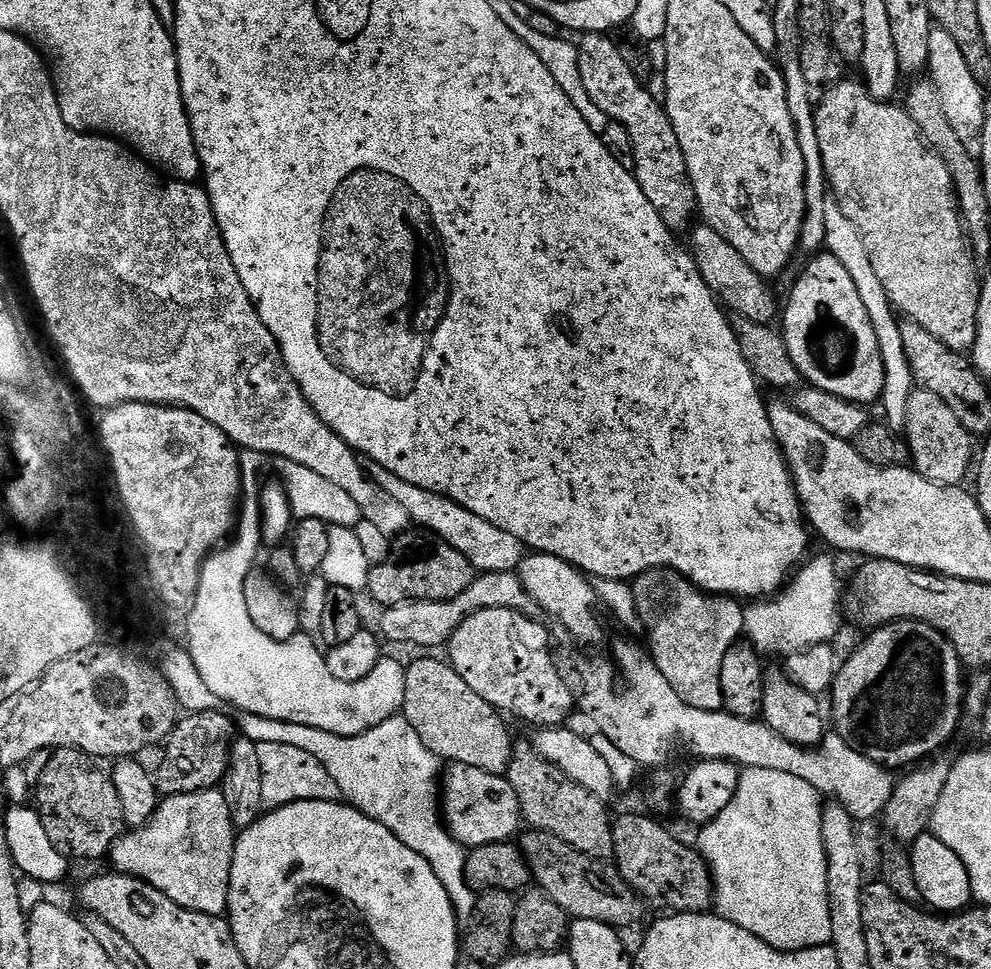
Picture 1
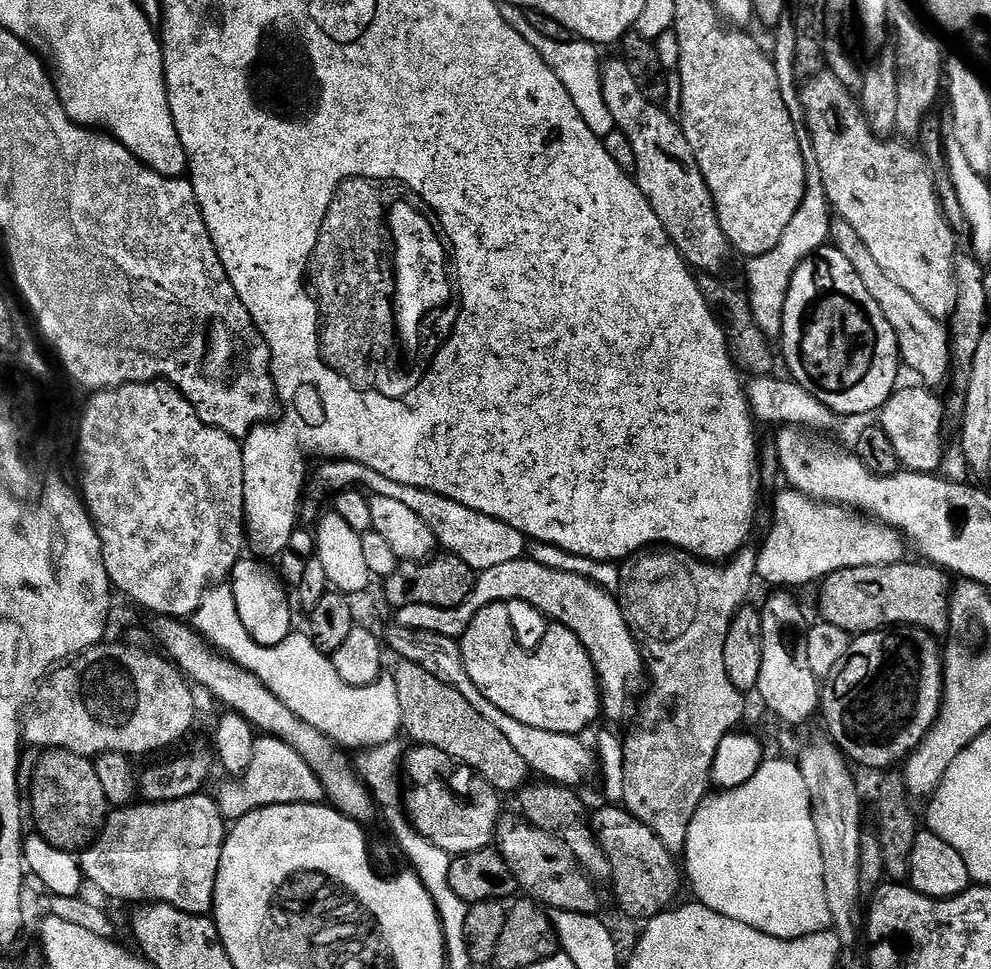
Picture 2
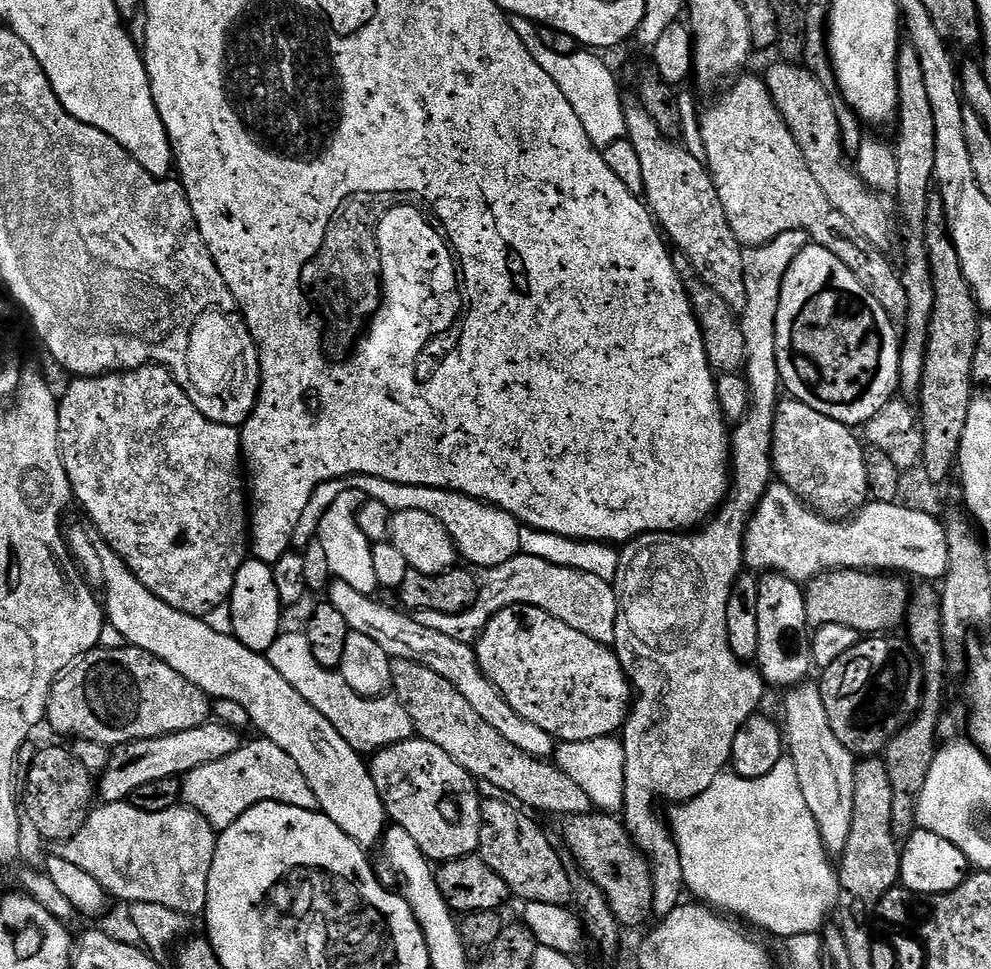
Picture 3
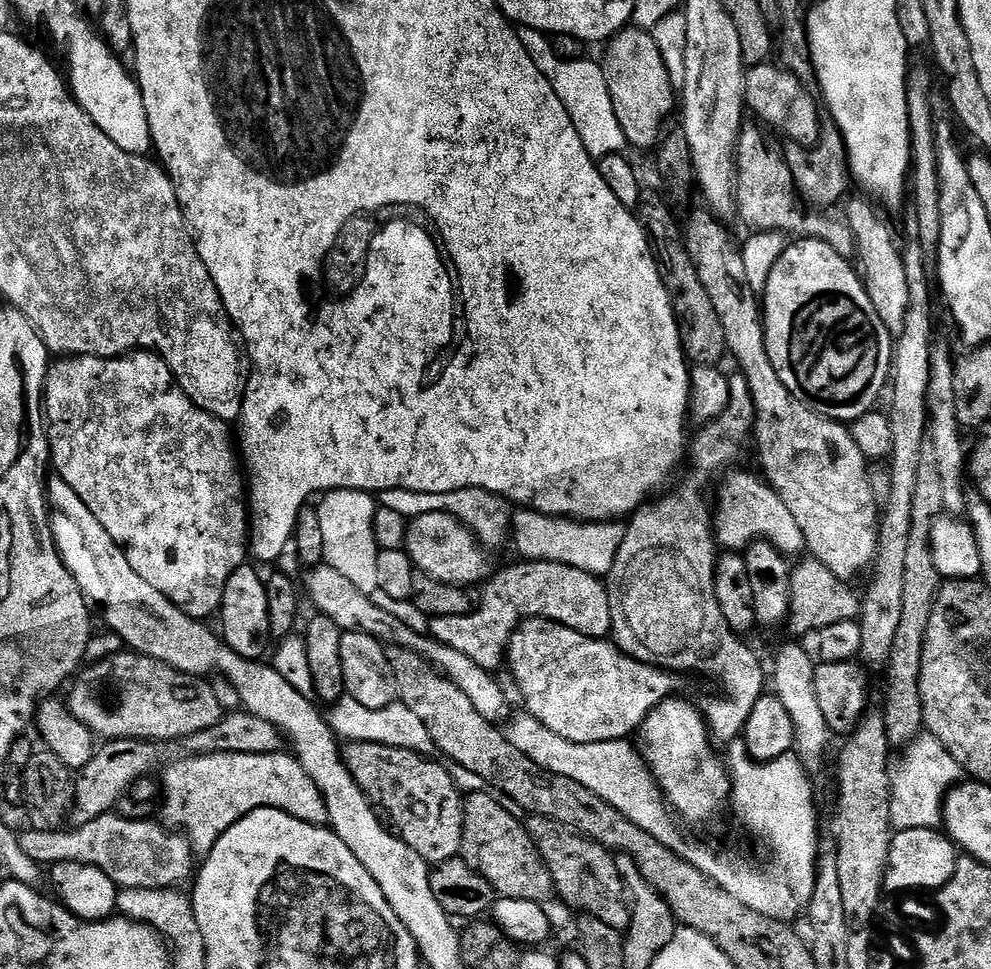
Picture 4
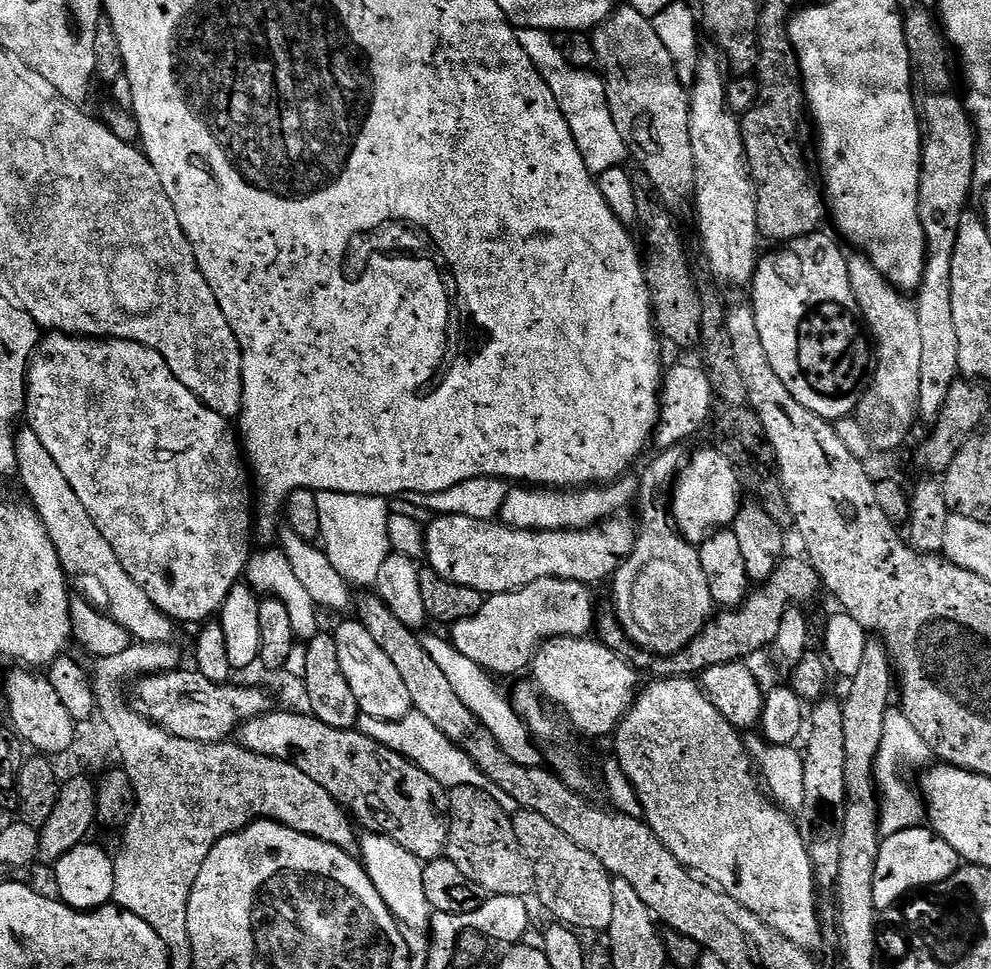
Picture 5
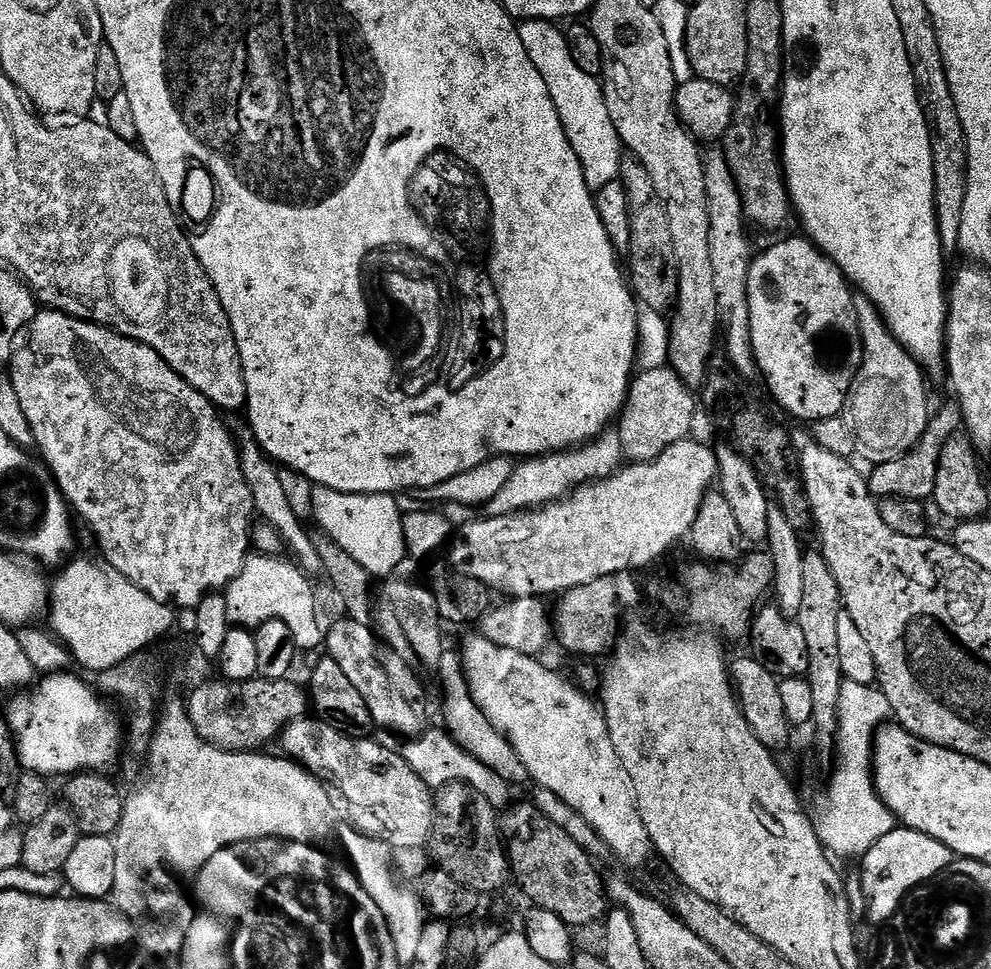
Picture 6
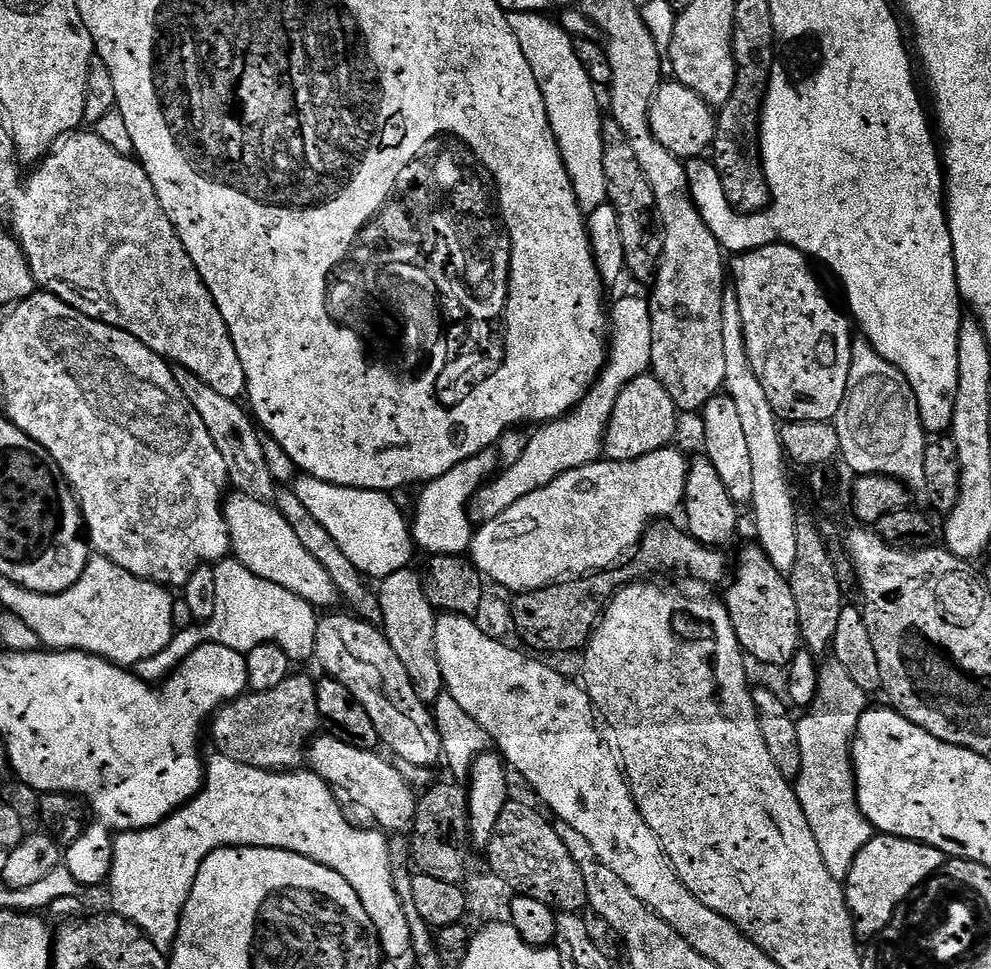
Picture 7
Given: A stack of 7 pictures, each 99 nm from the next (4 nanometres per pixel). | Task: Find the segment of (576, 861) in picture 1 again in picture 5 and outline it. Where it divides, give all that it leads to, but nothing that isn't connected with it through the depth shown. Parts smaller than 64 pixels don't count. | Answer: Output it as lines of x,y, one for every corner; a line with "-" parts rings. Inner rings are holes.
458,786
448,792
448,841
444,856
454,862
470,882
478,882
485,894
523,898
533,895
536,879
532,863
526,858
522,846
518,846
518,838
514,838
512,817
494,802
491,791

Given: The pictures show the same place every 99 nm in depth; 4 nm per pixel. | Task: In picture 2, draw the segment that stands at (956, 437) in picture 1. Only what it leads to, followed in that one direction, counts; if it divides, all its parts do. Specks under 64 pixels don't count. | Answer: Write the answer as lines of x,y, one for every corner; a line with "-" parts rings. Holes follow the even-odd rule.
904,386
897,387
896,391
892,393
892,397
884,403
883,408
880,409
878,413
878,424
879,427
882,427
886,430
886,438
890,438
890,443
893,444
894,450
898,454
898,458
900,459
901,465
909,472
923,472
925,474
932,474
937,471
936,467
939,466
940,463
944,460
944,416
946,417
946,406
945,403
939,400
938,397
935,396
935,391
929,390
924,386
916,386
920,388
904,388

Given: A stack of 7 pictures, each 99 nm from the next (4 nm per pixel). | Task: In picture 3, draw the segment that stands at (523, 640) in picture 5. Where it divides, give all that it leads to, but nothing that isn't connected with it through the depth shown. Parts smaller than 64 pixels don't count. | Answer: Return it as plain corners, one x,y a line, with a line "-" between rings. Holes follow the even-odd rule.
523,554
510,558
510,562
502,562
502,566
487,569
480,580
476,600
466,611
438,614
438,610
422,610
415,613
415,618
426,626
426,630
438,630
438,634
446,634
463,644
472,644
482,634
490,618
498,614
498,610
515,604
529,604
538,610
546,610
546,614
554,614
558,622
566,622
566,626
586,634
586,638
594,638
594,642
599,644
612,646
616,643
614,626
618,618
618,602
615,587
609,581

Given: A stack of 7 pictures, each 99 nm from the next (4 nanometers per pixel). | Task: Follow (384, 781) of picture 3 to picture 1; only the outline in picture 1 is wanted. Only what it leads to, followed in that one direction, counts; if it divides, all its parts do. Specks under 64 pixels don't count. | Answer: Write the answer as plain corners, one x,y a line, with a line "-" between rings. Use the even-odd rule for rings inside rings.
448,764
443,773
442,820
452,837
468,850
511,841
522,828
518,794
514,794
507,775
495,776
461,764

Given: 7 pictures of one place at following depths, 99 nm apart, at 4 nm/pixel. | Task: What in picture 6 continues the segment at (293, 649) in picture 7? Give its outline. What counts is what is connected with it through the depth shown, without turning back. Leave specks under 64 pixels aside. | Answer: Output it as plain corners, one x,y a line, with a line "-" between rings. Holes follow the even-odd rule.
249,558
223,593
228,617
233,625
255,630
261,624
277,620
290,626
297,649
321,647
322,636
316,633
316,592
307,575
291,559

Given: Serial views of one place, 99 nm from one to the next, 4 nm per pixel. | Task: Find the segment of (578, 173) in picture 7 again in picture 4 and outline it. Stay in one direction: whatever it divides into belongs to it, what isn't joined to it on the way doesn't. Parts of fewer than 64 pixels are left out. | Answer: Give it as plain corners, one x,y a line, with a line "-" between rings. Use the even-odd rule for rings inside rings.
521,27
518,35
530,58
534,58
534,66
538,66
548,84
554,86
554,94
562,98
562,106
566,106
570,122
574,122
574,130
578,130
578,138
582,138
582,146
586,146
593,158
623,153
629,142
626,134
622,134
622,126
618,126
618,114
614,114
614,102
606,86
603,67
587,58
560,59
554,54
551,39
537,28

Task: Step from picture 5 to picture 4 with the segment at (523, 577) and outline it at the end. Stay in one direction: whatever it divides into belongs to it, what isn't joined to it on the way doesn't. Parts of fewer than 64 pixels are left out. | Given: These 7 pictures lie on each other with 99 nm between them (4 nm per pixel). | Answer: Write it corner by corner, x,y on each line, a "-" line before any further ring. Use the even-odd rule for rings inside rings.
431,512
411,517
408,520
408,533
404,539
403,551
408,553
419,571
438,582
476,586
487,581
490,576
487,556
489,553
481,547
463,522
455,520
445,512

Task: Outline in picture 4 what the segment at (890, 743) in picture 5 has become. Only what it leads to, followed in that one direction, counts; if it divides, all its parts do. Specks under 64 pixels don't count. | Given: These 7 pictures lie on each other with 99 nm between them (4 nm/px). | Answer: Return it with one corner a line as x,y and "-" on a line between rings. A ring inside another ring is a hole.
920,734
899,754
900,761
891,765
892,801
890,818
893,829
905,832
915,828
939,829
944,814
944,797
962,780
960,763
938,742
938,738

